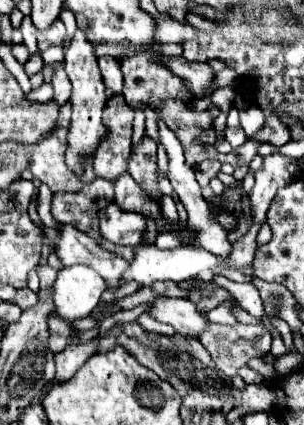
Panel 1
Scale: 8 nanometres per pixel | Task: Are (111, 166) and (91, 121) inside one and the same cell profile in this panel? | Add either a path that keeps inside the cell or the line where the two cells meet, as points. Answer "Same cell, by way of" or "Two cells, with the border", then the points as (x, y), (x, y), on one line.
Two cells, with the border (90, 160), (98, 150), (100, 141), (103, 141), (108, 134), (107, 127), (103, 124), (103, 112), (109, 95)

